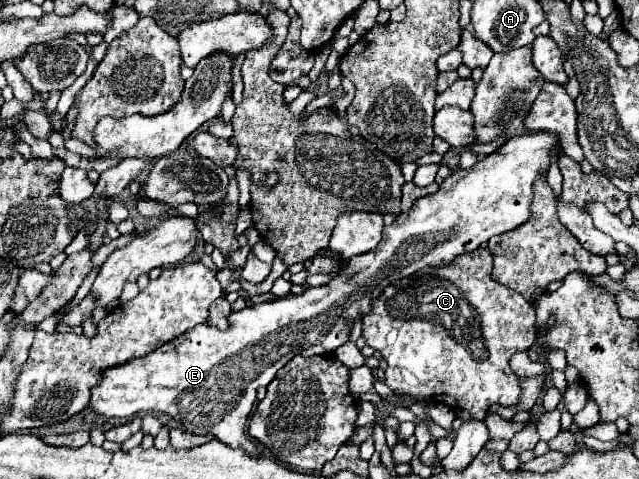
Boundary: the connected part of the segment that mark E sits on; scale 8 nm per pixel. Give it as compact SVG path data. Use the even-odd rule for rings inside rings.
M527 130L519 136L513 136L485 160L479 160L473 168L451 172L441 184L439 192L415 200L409 212L403 212L391 226L383 228L383 238L377 250L365 252L365 256L355 256L353 260L349 260L349 264L341 262L339 270L331 272L335 276L327 284L307 288L303 294L287 294L271 302L231 312L231 316L227 318L229 320L227 330L219 330L213 324L201 324L189 330L185 336L179 336L169 344L163 344L161 348L139 360L131 360L123 366L105 370L101 384L95 386L91 392L93 394L91 408L103 416L113 418L131 418L143 410L163 412L179 420L189 432L211 434L231 448L243 448L251 456L257 456L259 450L245 434L247 416L253 408L257 388L267 386L275 378L275 374L297 354L303 356L333 354L339 346L343 346L349 340L355 320L371 312L371 300L375 296L381 296L383 288L399 282L401 278L409 278L417 272L423 272L425 268L449 266L463 252L473 252L489 238L521 226L529 218L533 182L541 172L547 172L549 168L551 148L559 150L559 138L553 132Z

